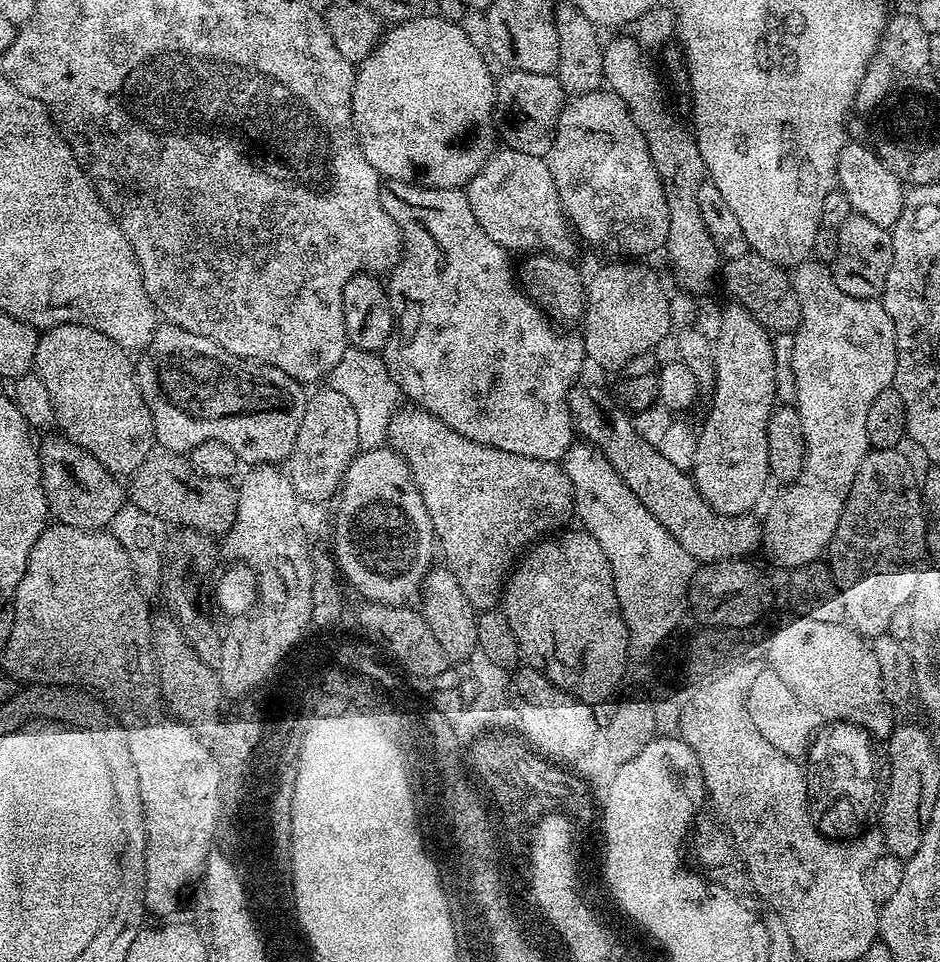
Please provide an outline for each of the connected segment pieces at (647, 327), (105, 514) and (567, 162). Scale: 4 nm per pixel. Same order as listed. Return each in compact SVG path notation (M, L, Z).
M620 262L624 264L608 264L596 272L593 280L586 284L586 299L582 325L582 339L584 341L584 355L587 359L598 362L609 370L619 369L630 358L643 352L652 352L662 338L666 338L673 331L668 305L669 293L664 293L664 284L648 268L643 268L640 262Z
M55 434L39 441L40 473L42 486L46 494L46 502L51 519L58 524L87 528L89 530L104 530L109 527L118 514L118 510L126 503L124 488L119 479L98 462L82 446L78 446L67 436Z
M607 90L571 97L558 118L546 159L564 215L578 236L580 231L581 241L589 240L608 252L621 252L624 258L644 258L640 256L656 252L659 248L661 251L667 245L669 210L666 194L662 190L658 170L654 170L646 138L622 98Z

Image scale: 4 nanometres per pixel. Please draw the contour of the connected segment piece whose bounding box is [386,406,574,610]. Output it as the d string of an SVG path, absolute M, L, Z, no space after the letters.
M415 406L395 413L389 422L386 440L412 472L412 481L430 514L435 543L439 551L440 548L444 551L447 567L452 569L458 586L462 586L462 594L466 594L477 610L495 609L522 553L541 538L563 529L563 524L573 519L572 483L559 463L526 458L479 444L448 428L437 416Z

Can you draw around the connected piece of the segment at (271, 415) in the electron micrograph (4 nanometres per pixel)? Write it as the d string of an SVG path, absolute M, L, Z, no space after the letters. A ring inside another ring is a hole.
M164 322L134 364L136 384L152 415L154 440L172 454L188 454L207 439L230 446L248 466L283 465L302 422L306 388L268 364L243 360L202 338Z

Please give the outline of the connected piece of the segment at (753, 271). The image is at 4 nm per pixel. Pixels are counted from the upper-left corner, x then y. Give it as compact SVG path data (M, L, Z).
M749 250L742 258L727 261L722 268L722 284L728 287L731 299L740 304L769 333L795 333L800 327L800 303L791 275L781 265L770 262Z

